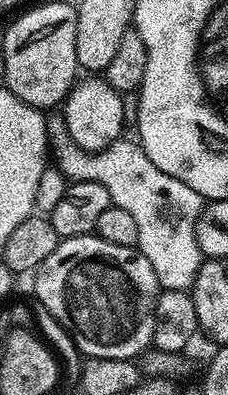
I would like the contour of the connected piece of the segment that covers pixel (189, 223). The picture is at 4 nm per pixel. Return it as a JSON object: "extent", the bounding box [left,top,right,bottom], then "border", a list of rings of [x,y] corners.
{"extent":[46,115,204,292],"border":[[[61,115],[53,116],[46,121],[48,148],[52,153],[53,163],[66,175],[67,181],[100,182],[100,186],[108,190],[110,203],[132,214],[132,219],[140,229],[136,247],[144,254],[144,258],[148,258],[148,262],[152,262],[159,289],[167,292],[185,292],[193,289],[194,280],[197,279],[204,263],[197,238],[198,219],[204,207],[202,196],[196,194],[192,186],[184,186],[180,178],[164,174],[164,170],[160,170],[156,162],[148,158],[141,143],[123,138],[102,152],[86,152],[80,146],[76,146],[76,142],[72,142],[65,119]]]}

